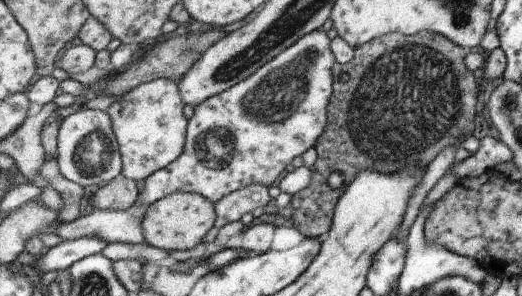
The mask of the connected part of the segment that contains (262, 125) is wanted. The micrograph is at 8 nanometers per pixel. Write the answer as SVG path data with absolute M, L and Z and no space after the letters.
M322 29L313 30L294 41L287 49L266 61L259 69L249 74L247 79L236 83L221 93L205 98L193 107L193 113L186 120L186 136L181 153L163 169L154 171L144 179L144 187L132 206L124 210L95 210L73 221L57 223L53 234L62 240L85 236L99 236L107 243L122 241L125 243L144 242L140 230L140 221L144 211L159 198L173 192L199 194L211 203L223 196L251 184L266 188L283 172L290 169L291 159L300 156L306 149L314 146L315 140L322 134L326 124L326 107L331 97L332 67L334 55L331 53L330 40Z

